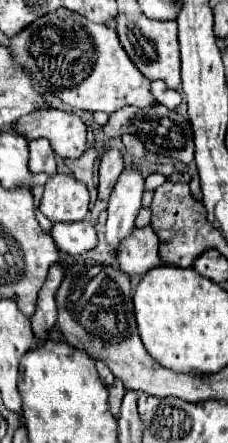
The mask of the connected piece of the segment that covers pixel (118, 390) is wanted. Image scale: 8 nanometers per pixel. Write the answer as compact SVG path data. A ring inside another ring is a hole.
M115 379L113 387L109 387L109 407L111 407L111 413L117 417L119 409L121 409L121 401L123 401L123 395L125 395L125 387L119 379Z

